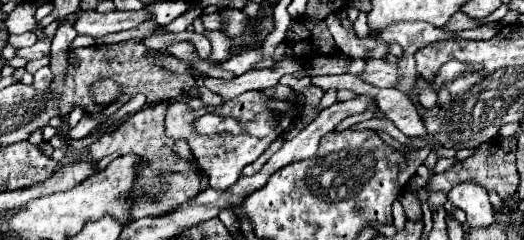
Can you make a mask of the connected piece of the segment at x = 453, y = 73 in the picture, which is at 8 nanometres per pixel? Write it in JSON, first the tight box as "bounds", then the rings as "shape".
{"bounds":[432,60,466,90],"shape":[[[454,60],[454,62],[446,62],[446,64],[442,66],[442,70],[440,70],[438,78],[434,80],[432,88],[436,90],[436,88],[440,88],[442,84],[446,84],[446,82],[452,82],[454,78],[458,78],[458,76],[462,74],[462,70],[464,70],[464,68],[466,68],[466,64],[458,62],[458,60]]]}

